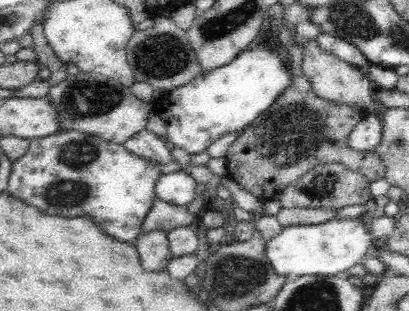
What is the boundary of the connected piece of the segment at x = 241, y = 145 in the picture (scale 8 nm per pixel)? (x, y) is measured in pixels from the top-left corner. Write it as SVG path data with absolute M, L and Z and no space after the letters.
M293 74L290 85L230 144L224 153L225 176L261 201L275 197L311 169L329 163L340 163L351 171L362 173L371 182L381 179L385 170L377 155L346 146L347 135L364 117L358 107L319 99L305 76Z

